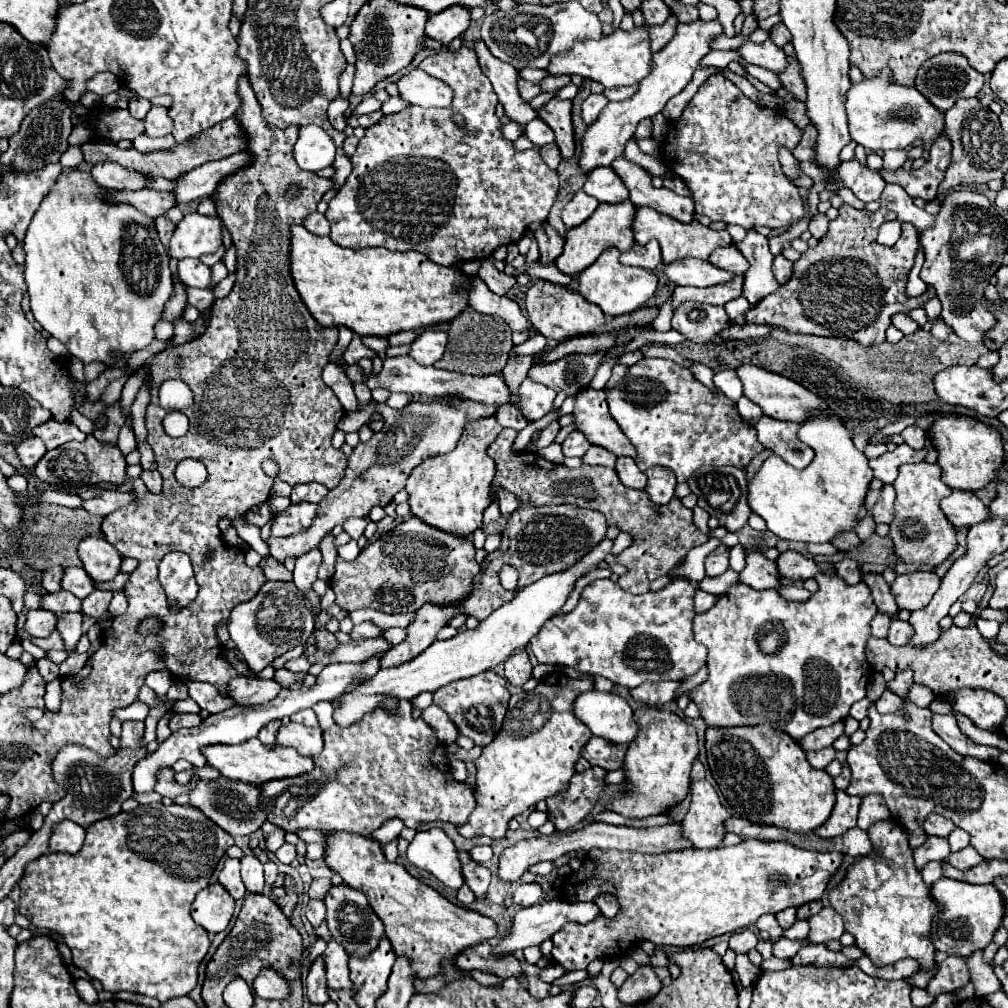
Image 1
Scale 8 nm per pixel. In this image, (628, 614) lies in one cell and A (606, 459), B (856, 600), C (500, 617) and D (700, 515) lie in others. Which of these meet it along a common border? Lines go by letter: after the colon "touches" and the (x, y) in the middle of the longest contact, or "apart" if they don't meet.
A: apart
B: touches (697, 641)
C: touches (540, 628)
D: apart

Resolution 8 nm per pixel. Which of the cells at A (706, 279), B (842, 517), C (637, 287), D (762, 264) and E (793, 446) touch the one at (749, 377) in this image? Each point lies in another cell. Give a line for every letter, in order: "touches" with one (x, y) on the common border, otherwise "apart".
A: apart
B: touches (813, 412)
C: apart
D: apart
E: touches (781, 420)

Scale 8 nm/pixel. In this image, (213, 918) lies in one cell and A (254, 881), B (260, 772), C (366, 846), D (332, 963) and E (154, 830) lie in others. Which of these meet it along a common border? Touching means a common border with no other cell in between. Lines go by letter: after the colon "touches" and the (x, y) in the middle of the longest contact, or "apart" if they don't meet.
A: apart
B: apart
C: apart
D: apart
E: touches (190, 911)

